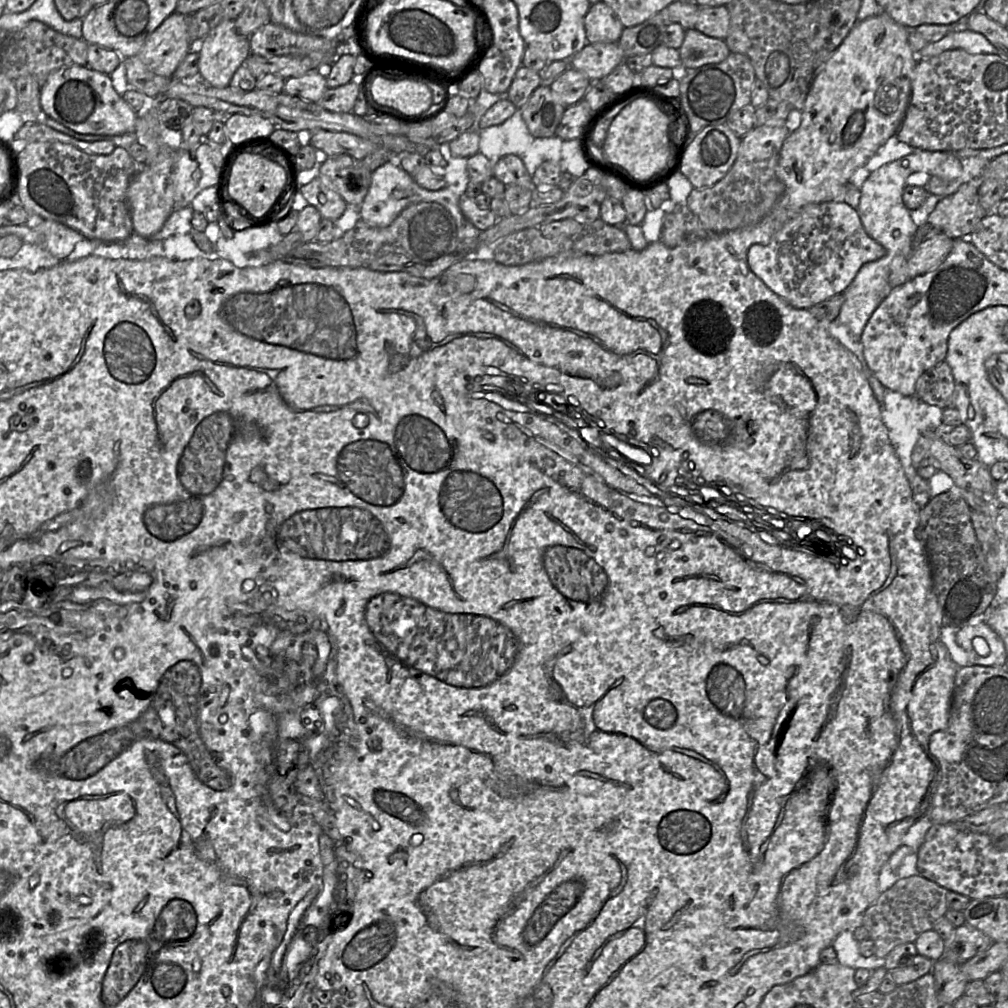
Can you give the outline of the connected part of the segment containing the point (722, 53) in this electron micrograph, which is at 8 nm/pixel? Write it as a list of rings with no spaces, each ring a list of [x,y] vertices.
[[[686,29],[679,54],[685,69],[720,63],[730,54],[725,40],[709,37],[696,29]]]

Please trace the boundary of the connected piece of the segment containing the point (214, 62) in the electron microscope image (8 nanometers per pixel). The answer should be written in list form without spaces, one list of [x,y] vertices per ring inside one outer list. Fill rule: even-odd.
[[[225,20],[197,45],[197,52],[200,79],[209,86],[225,88],[251,54],[250,41],[237,31],[235,21]]]

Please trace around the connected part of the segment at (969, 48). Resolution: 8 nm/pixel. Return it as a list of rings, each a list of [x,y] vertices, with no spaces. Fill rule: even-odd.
[[[969,29],[949,33],[940,40],[929,43],[917,55],[918,59],[927,59],[954,49],[962,49],[970,54],[999,55],[999,50],[983,34]]]

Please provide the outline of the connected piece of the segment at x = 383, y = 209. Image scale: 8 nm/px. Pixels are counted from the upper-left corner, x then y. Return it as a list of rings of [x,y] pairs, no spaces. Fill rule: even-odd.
[[[391,159],[372,172],[369,190],[360,205],[360,217],[373,227],[389,226],[407,206],[418,202],[436,202],[443,205],[454,217],[458,237],[461,240],[477,238],[481,230],[475,227],[463,214],[457,196],[448,187],[440,190],[428,190],[420,187],[412,176],[404,171],[396,159]]]

